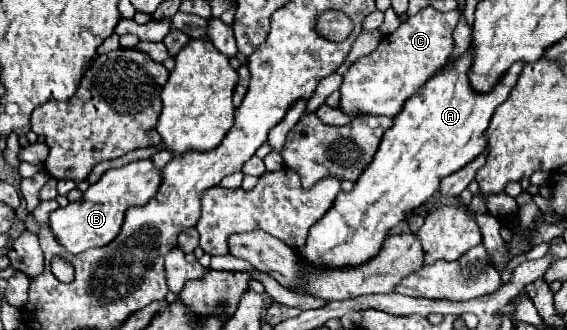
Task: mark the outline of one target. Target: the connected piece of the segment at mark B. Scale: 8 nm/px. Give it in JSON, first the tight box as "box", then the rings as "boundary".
{"box":[50,159,162,255],"boundary":[[[150,159],[132,161],[118,169],[108,169],[98,183],[90,185],[84,191],[80,201],[50,213],[50,229],[54,231],[56,239],[74,255],[92,247],[104,247],[118,235],[126,209],[132,205],[148,203],[148,199],[156,195],[160,183],[162,183],[162,171],[154,167]]]}

